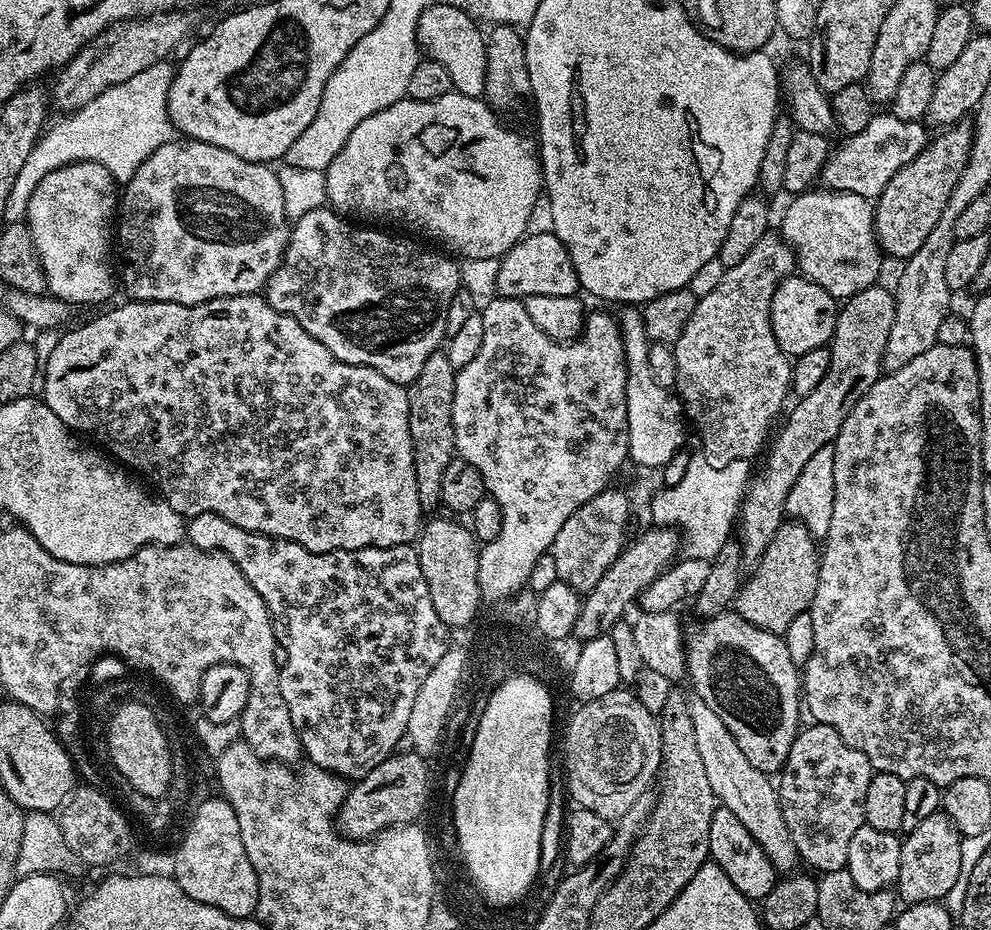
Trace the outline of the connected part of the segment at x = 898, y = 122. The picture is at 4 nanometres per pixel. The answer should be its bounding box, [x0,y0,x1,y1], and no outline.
[819,114,930,198]

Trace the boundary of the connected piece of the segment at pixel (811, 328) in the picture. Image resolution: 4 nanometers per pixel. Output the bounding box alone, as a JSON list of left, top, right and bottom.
[770,274,838,358]

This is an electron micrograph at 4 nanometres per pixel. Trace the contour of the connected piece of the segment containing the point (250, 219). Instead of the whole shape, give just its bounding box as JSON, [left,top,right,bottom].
[118,138,290,304]

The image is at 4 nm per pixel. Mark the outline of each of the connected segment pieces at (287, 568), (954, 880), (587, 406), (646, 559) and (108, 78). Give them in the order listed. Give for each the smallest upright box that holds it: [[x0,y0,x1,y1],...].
[[186,512,450,778],[894,811,962,905],[454,295,629,605],[572,526,682,641],[50,11,188,113]]

